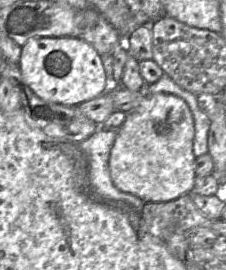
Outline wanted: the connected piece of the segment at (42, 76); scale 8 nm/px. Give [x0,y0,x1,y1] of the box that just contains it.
[18,37,109,106]

